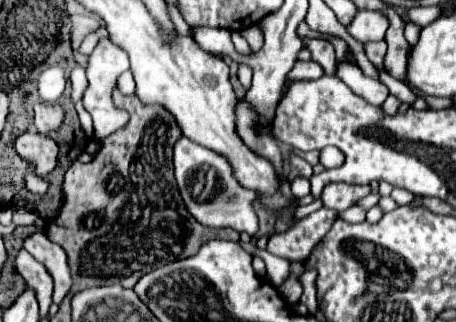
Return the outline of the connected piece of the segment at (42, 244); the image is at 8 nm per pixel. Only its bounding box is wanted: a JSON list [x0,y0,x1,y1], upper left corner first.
[23,233,71,303]

